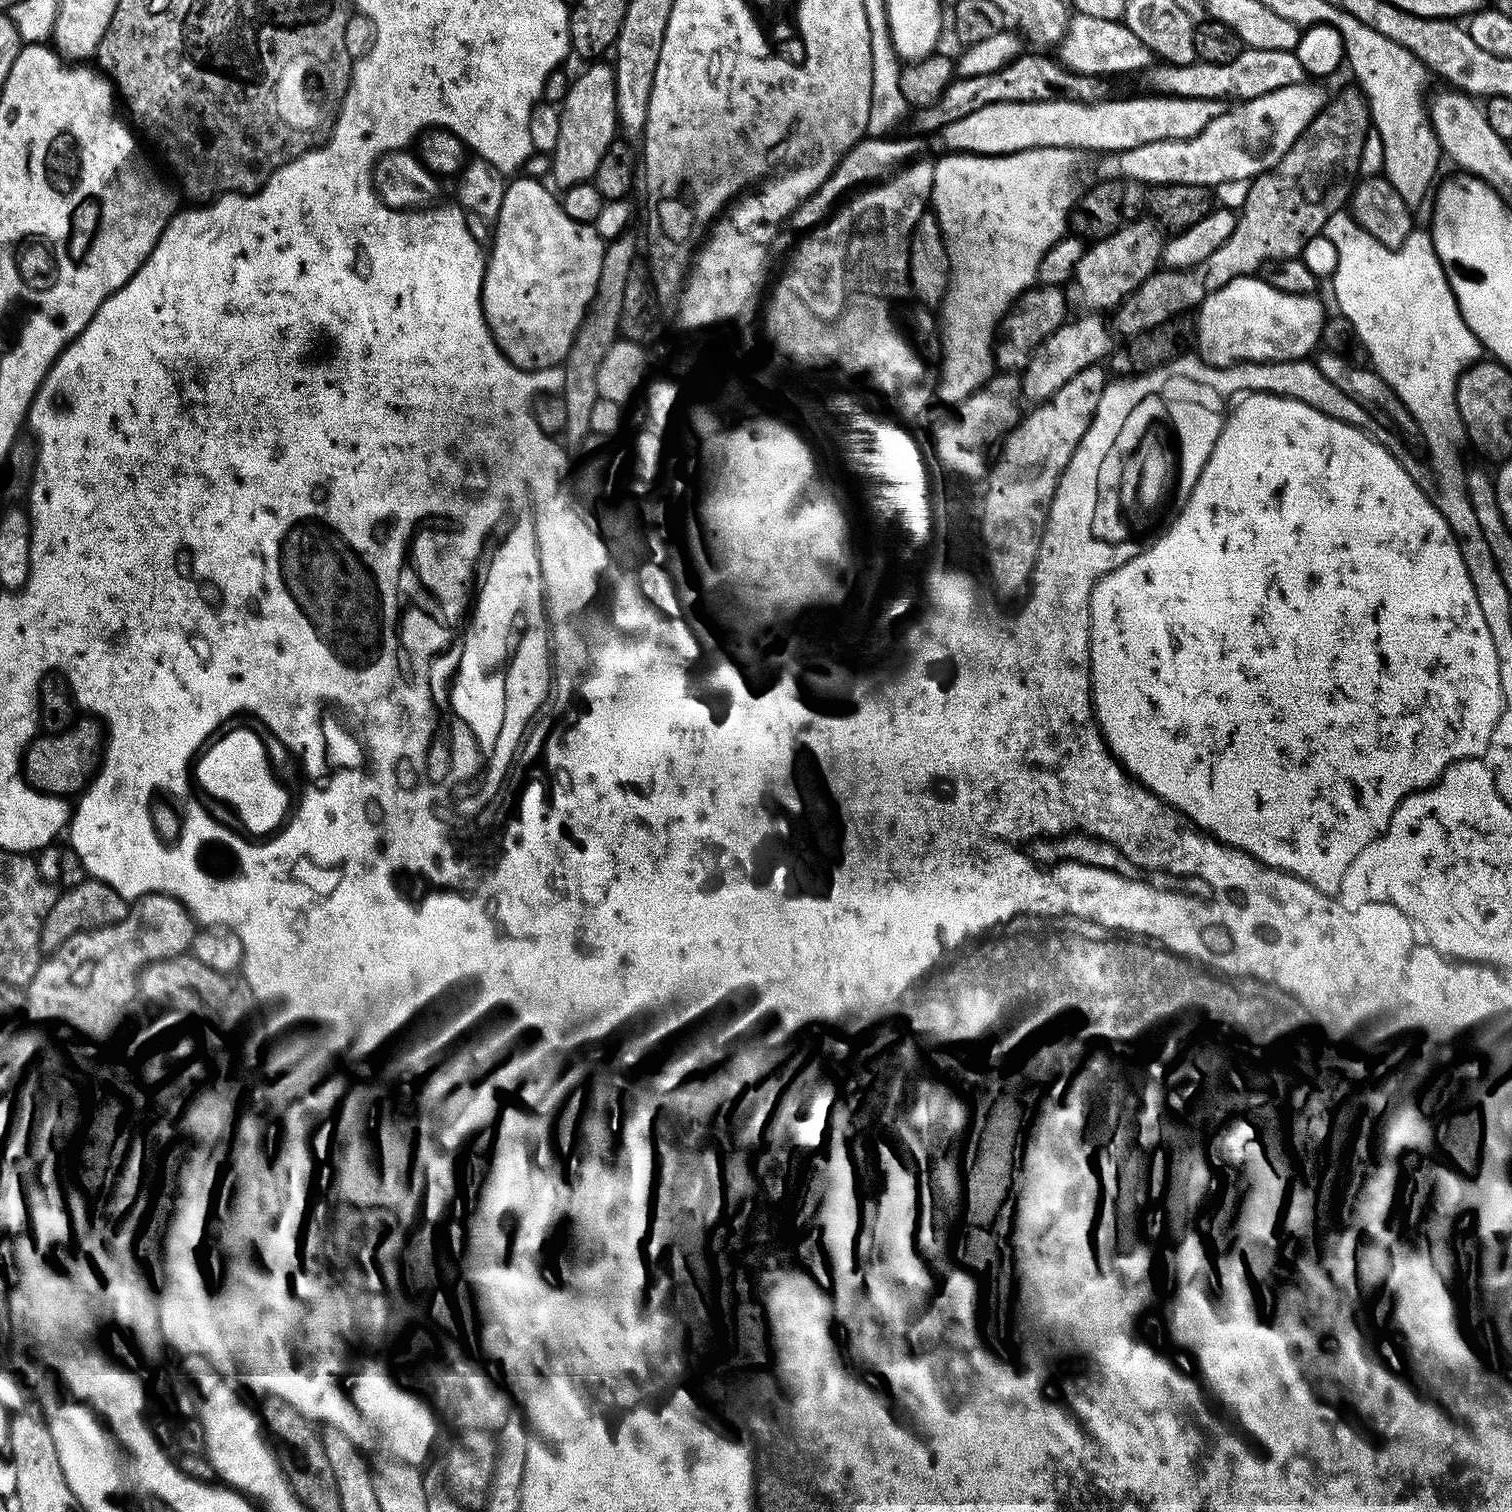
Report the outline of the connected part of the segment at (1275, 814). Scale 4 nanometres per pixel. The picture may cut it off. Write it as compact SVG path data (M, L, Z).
M1248 394L1240 402L1241 404L1233 412L1231 409L1227 413L1224 431L1221 432L1206 466L1200 471L1200 477L1190 498L1176 513L1176 518L1170 527L1156 537L1155 544L1145 548L1137 556L1125 559L1122 566L1107 572L1096 584L1092 585L1090 598L1092 706L1096 710L1096 723L1100 725L1100 733L1103 734L1108 749L1119 760L1124 771L1133 780L1143 784L1149 792L1153 792L1158 799L1165 800L1181 816L1191 821L1199 831L1230 848L1242 849L1255 860L1261 860L1266 866L1280 868L1283 872L1291 868L1292 876L1306 881L1310 886L1318 886L1318 889L1336 894L1344 888L1343 875L1346 869L1356 861L1363 848L1368 848L1372 840L1378 839L1384 833L1394 810L1407 796L1419 792L1422 788L1431 788L1455 760L1471 760L1483 757L1487 753L1488 744L1494 734L1494 726L1500 715L1504 713L1504 695L1500 693L1498 654L1494 650L1494 638L1490 638L1486 618L1482 618L1482 606L1478 606L1478 594L1474 594L1474 586L1470 582L1470 574L1464 565L1460 546L1456 535L1452 533L1452 527L1448 525L1446 518L1436 508L1430 496L1427 496L1412 481L1411 474L1406 470L1408 468L1400 463L1384 444L1380 445L1376 438L1362 428L1330 418L1287 396Z

